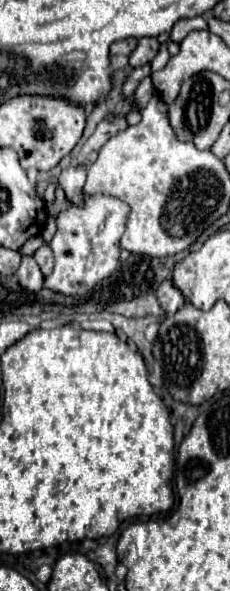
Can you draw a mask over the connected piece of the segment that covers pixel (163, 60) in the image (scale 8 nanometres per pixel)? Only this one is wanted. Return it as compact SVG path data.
M162 44L160 52L155 56L154 60L150 63L152 72L162 70L165 67L168 60L170 59L170 54L166 50L166 44Z

